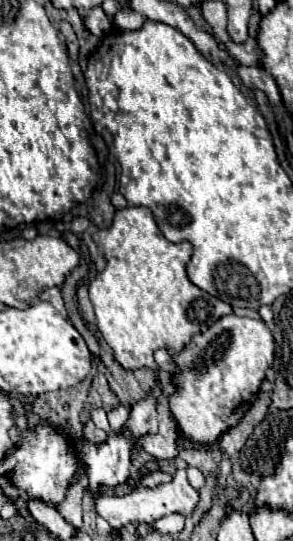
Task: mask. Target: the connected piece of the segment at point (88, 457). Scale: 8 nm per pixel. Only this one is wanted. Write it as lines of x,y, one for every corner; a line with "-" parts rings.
109,432
107,442
103,446
99,446
99,448
97,448
97,444
93,444
89,440
83,440
83,442
77,444
77,450
79,450
81,460
89,466
89,496
91,496
91,500
99,498
101,488
105,488
105,486
119,486
119,484
125,484
129,480
131,442
129,442
129,438
125,434

